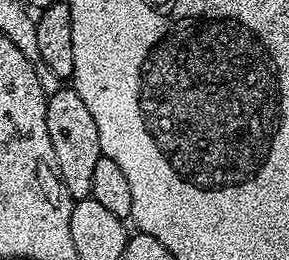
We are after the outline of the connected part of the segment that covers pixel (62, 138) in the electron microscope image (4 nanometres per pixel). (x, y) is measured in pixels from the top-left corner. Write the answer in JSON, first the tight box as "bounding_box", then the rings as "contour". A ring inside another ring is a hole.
{"bounding_box":[45,86,103,200],"contour":[[[60,86],[57,93],[47,97],[45,125],[49,125],[49,141],[53,141],[53,157],[57,157],[57,169],[65,189],[72,200],[90,199],[93,189],[93,168],[103,150],[97,137],[97,125],[85,101],[75,92],[74,86]]]}

